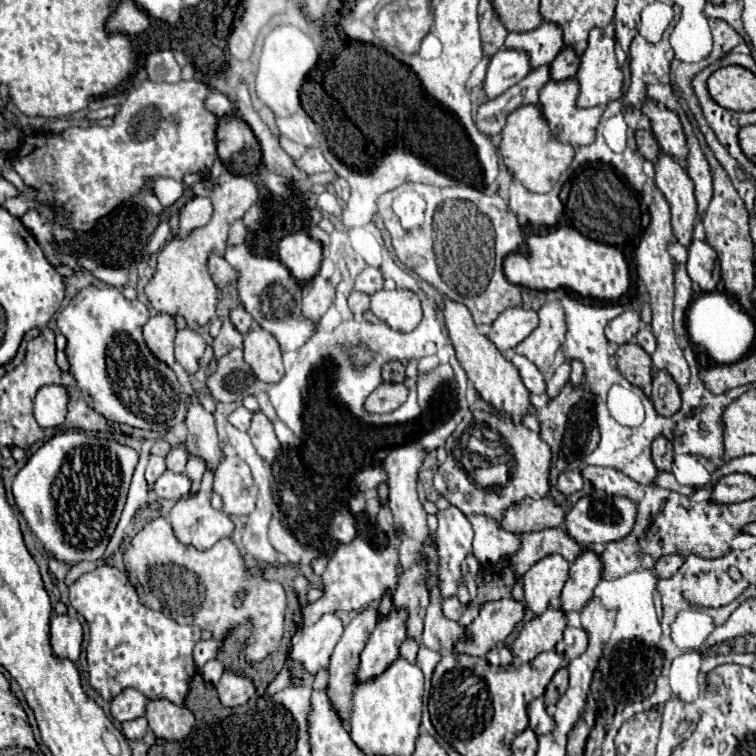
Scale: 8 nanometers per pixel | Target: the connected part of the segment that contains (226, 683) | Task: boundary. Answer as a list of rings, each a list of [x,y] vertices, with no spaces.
[[[224,671],[220,683],[216,683],[216,691],[220,695],[220,703],[226,707],[244,705],[248,699],[252,699],[252,695],[256,695],[254,683],[234,671]]]

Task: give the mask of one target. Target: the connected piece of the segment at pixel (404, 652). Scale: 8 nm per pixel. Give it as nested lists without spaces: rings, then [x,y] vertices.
[[[406,639],[406,641],[402,643],[402,647],[400,647],[400,657],[408,659],[410,663],[414,663],[416,653],[418,653],[418,643],[416,643],[414,639]]]

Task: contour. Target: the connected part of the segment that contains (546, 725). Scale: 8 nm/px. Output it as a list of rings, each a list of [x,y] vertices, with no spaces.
[[[534,699],[530,705],[528,705],[528,727],[532,731],[536,731],[536,735],[548,735],[552,729],[554,729],[554,719],[546,713],[546,707],[544,707],[544,699]]]

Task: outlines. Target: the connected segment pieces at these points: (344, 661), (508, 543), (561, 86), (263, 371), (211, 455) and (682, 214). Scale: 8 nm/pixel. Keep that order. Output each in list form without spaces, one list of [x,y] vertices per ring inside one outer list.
[[[368,607],[364,609],[356,619],[350,621],[350,625],[344,629],[344,635],[342,639],[338,641],[334,653],[332,653],[332,659],[330,659],[330,665],[328,665],[328,671],[330,671],[330,681],[328,681],[328,697],[332,701],[332,705],[338,709],[340,713],[340,719],[344,725],[348,725],[348,719],[350,719],[350,711],[352,711],[352,689],[354,689],[354,673],[358,669],[358,655],[360,651],[364,649],[370,633],[374,631],[378,623],[378,613],[376,613],[376,607]]]
[[[472,515],[468,519],[474,527],[474,557],[482,567],[498,563],[500,559],[520,551],[520,535],[504,531],[494,519],[482,515]]]
[[[576,77],[572,79],[564,79],[564,83],[552,83],[548,81],[542,89],[540,89],[540,107],[542,113],[550,125],[550,131],[556,139],[560,139],[562,143],[570,143],[572,147],[580,147],[580,145],[588,145],[594,141],[596,135],[596,127],[598,121],[602,117],[604,107],[578,107],[576,105],[576,95],[580,91],[580,85],[576,83]]]
[[[254,327],[244,339],[244,359],[256,373],[256,377],[264,383],[278,383],[284,377],[284,363],[282,353],[276,339],[260,329]]]
[[[194,395],[188,405],[186,425],[188,425],[186,449],[202,457],[208,467],[218,467],[222,451],[220,451],[220,439],[216,431],[216,419],[208,409],[202,407],[198,395]]]
[[[662,153],[656,163],[656,187],[664,193],[672,211],[672,231],[680,245],[692,243],[692,229],[698,221],[694,183],[670,155]]]

